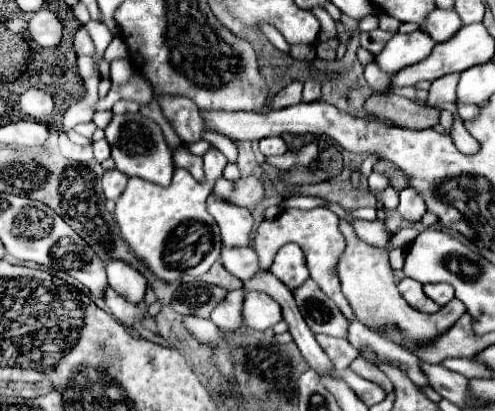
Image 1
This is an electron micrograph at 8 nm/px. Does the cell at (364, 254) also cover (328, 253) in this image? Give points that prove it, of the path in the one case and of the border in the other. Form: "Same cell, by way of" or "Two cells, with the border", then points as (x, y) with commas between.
Two cells, with the border (340, 218), (338, 228), (345, 236), (346, 247), (343, 253), (340, 254), (336, 272), (339, 276), (343, 295), (347, 298), (356, 318)

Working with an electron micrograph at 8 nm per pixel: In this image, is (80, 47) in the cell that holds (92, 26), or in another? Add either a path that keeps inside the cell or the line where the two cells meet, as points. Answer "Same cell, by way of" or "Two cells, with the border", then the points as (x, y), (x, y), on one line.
Two cells, with the border (85, 26), (85, 29), (87, 30), (89, 37), (91, 37), (95, 48), (94, 56), (92, 56)

